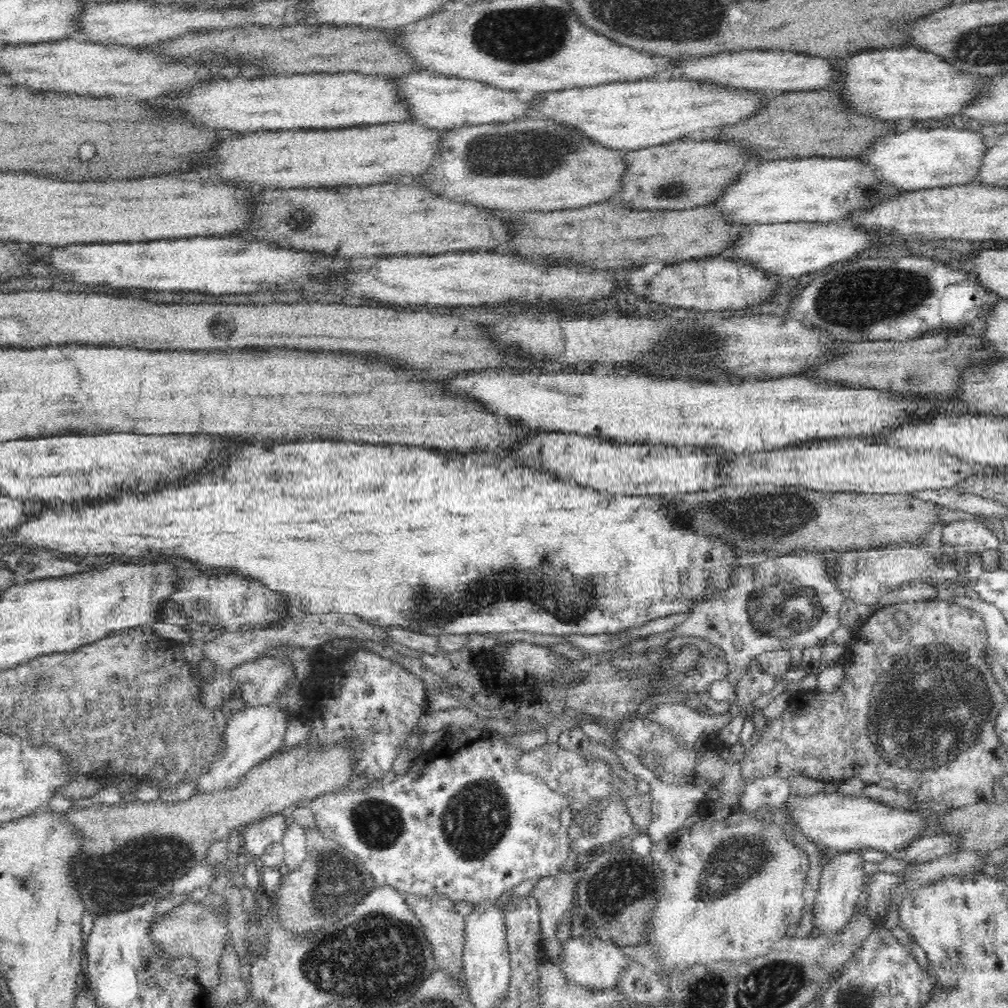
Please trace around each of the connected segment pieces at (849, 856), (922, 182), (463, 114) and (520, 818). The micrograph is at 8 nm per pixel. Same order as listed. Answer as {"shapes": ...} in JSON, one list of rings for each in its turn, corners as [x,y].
{"shapes":[[[[858,851],[835,852],[828,864],[823,865],[819,880],[820,886],[816,895],[816,904],[813,910],[815,928],[826,936],[834,936],[850,922],[855,913],[858,896],[863,892],[866,882],[866,865]]],[[[944,126],[942,128],[913,128],[878,139],[869,153],[866,153],[862,159],[875,166],[884,180],[899,186],[904,191],[917,191],[950,185],[963,185],[977,180],[985,159],[984,155],[990,147],[982,134],[963,130],[960,127],[955,129],[952,127],[944,128]]],[[[422,69],[397,79],[401,95],[407,98],[413,110],[413,120],[428,128],[457,129],[479,124],[506,123],[528,118],[535,107],[535,94],[520,90],[502,90],[487,82],[448,76],[431,69]]],[[[490,726],[484,728],[456,728],[450,727],[444,730],[444,736],[440,738],[436,746],[426,753],[419,753],[412,766],[404,776],[398,776],[390,784],[380,785],[374,783],[366,789],[352,788],[348,792],[332,790],[316,796],[310,800],[310,806],[314,813],[315,824],[321,829],[323,835],[337,842],[338,845],[356,855],[365,864],[372,875],[376,886],[388,885],[403,894],[422,894],[429,896],[432,892],[448,894],[454,902],[471,902],[473,905],[482,900],[494,900],[501,896],[507,897],[508,893],[524,880],[536,878],[536,876],[556,876],[560,868],[566,863],[568,849],[568,829],[573,824],[573,812],[570,810],[570,798],[548,787],[544,779],[538,777],[535,772],[526,772],[521,768],[520,758],[524,750],[520,747],[510,746],[504,742],[504,738],[496,734]]]]}

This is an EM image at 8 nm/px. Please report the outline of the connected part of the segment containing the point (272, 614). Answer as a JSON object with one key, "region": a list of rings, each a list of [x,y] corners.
{"region":[[[182,574],[179,591],[171,596],[170,603],[179,604],[186,618],[194,622],[209,622],[230,632],[250,630],[250,628],[270,628],[285,613],[287,600],[281,593],[270,590],[258,580],[238,576],[238,574]]]}

